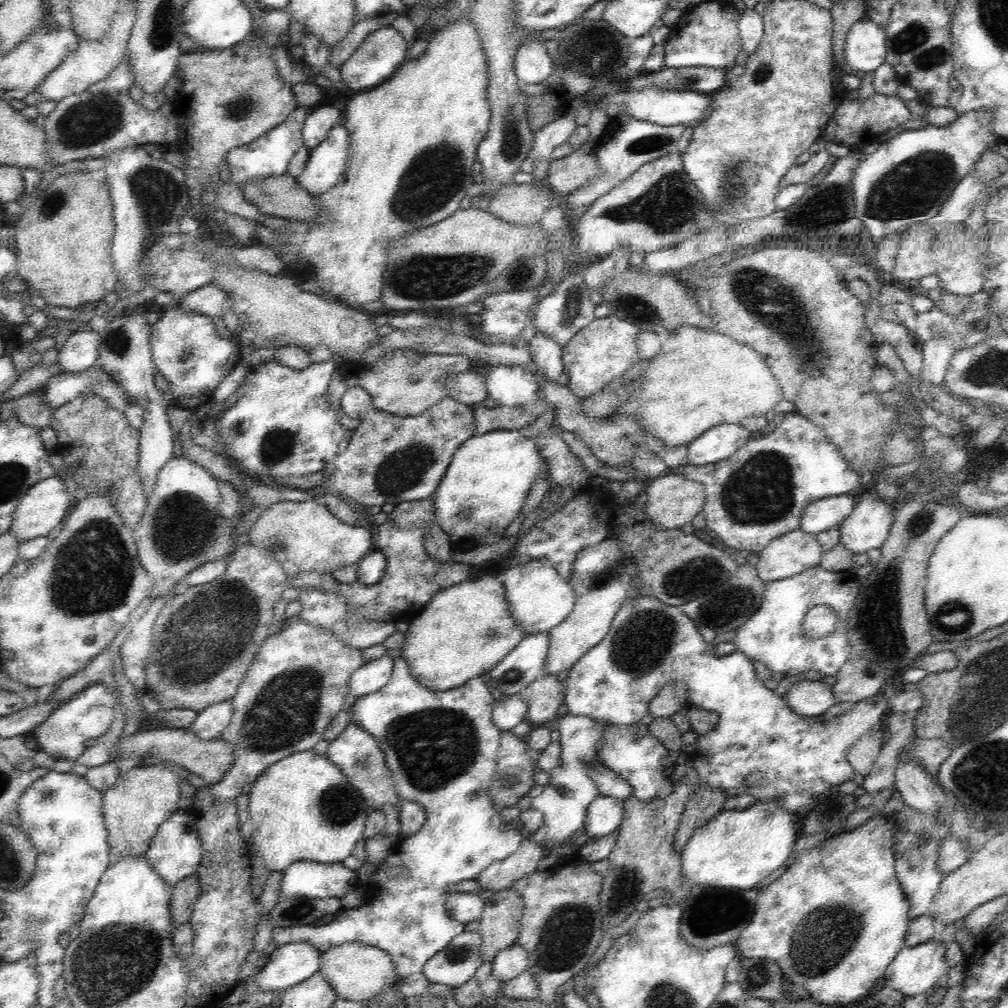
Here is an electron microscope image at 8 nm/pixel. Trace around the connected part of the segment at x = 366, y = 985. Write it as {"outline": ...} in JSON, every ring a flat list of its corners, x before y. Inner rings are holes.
{"outline":[[356,941,344,942,324,952,320,951,319,972,334,988,338,997,352,1002,364,1003,397,981,394,963,385,950]]}

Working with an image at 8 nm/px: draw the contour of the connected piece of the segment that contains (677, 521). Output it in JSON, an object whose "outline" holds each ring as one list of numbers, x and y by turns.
{"outline":[[662,474,649,480,644,487,648,501,642,506,647,518,661,524,664,529,682,528,703,510,705,504,705,489,700,482,686,478,683,474]]}

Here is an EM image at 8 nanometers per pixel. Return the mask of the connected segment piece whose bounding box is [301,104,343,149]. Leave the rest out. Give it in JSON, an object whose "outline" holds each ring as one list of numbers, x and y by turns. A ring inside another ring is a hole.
{"outline":[[328,104,316,108,306,117,302,138,303,144,312,149,328,134,328,131,342,123,343,115,336,106]]}

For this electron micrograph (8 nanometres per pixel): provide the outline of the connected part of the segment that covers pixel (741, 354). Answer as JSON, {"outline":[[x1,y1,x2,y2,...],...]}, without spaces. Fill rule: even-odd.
{"outline":[[682,326,674,330,660,352,650,360,646,370,640,372,644,378,636,396,638,422,648,433,662,441,668,448,690,444,706,430,725,423,740,423,750,416,766,415,783,400,782,390,776,378,770,373,769,367,756,350,736,342,728,334,700,330,696,326]]}

